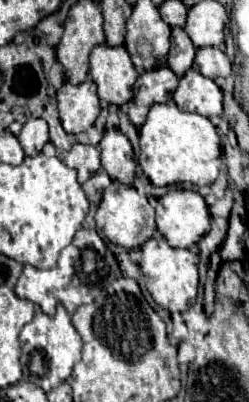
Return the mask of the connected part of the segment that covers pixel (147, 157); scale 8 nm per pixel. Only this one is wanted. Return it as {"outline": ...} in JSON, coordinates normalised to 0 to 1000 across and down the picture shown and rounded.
{"outline":[[[618,259],[594,279],[578,313],[562,318],[562,388],[554,408],[578,438],[618,463],[779,458],[835,463],[876,443],[884,423],[884,338],[867,313],[771,279],[723,274],[707,259]]]}

